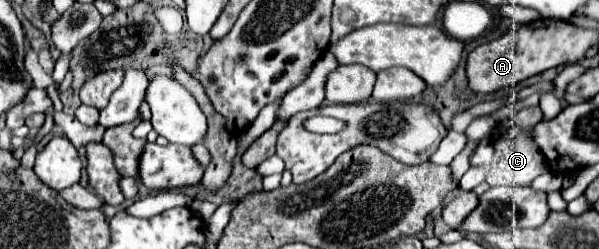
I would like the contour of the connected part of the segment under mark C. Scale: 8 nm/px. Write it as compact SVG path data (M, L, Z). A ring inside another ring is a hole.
M520 133L514 141L496 139L494 147L496 159L488 175L488 185L530 185L550 169L548 159L526 133Z

